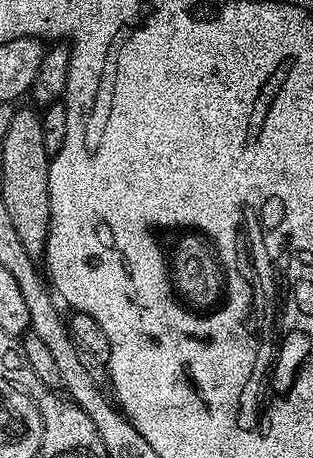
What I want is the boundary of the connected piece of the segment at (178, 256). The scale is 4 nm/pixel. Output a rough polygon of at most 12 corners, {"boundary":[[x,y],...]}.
{"boundary":[[199,232],[163,236],[163,272],[195,272],[167,284],[179,312],[215,312],[231,296],[231,268],[219,240]]}

